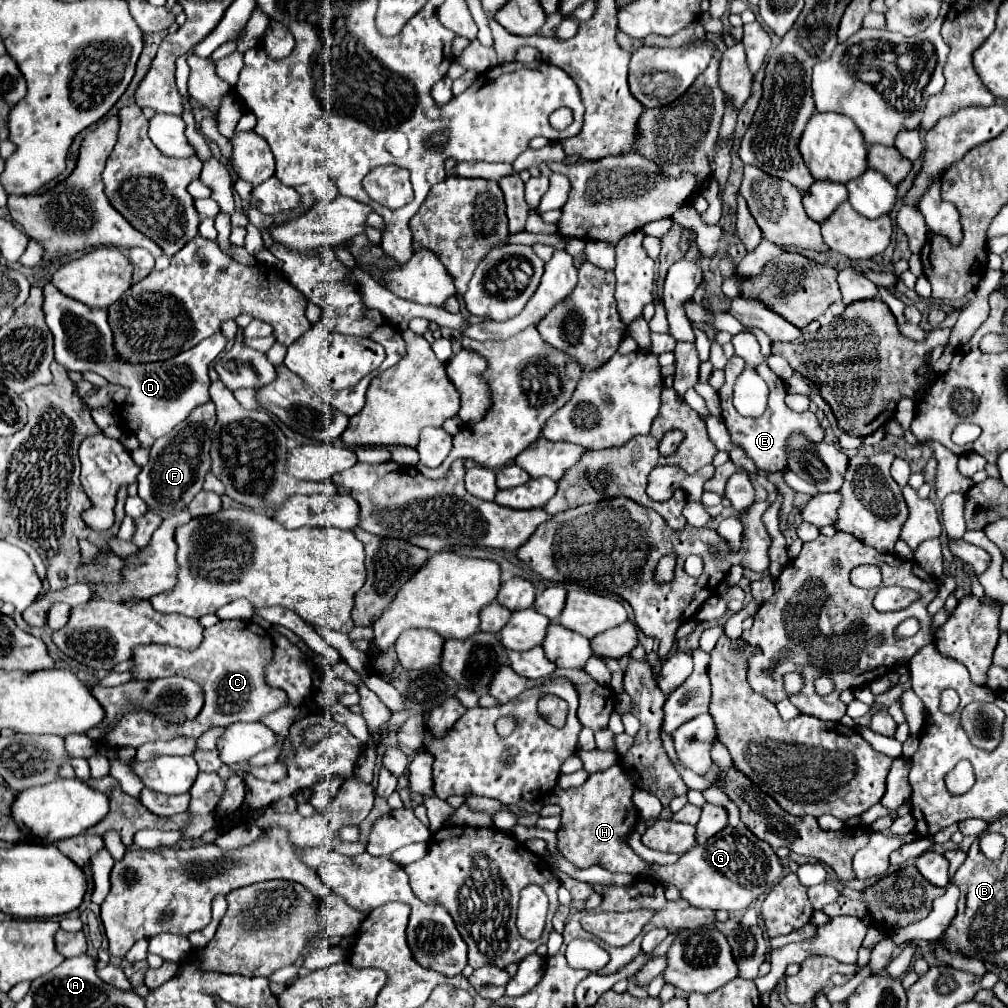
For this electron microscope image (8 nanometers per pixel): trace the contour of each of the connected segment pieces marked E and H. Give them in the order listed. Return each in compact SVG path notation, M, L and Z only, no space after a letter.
M734 355L732 359L728 359L724 371L726 371L726 383L724 387L720 389L720 401L722 401L722 419L728 427L728 433L730 433L730 439L734 445L738 445L746 457L750 457L754 461L754 465L762 471L784 471L788 467L788 455L786 455L786 449L788 449L788 439L798 433L798 435L804 435L808 437L810 441L818 443L824 438L824 431L816 419L816 415L812 411L804 411L804 413L796 413L792 409L788 409L788 405L784 403L784 397L786 397L786 383L782 379L778 379L778 375L766 365L766 363L760 363L756 367L758 375L768 383L770 387L770 399L768 399L768 409L762 417L756 417L756 419L750 419L750 417L742 417L734 405L732 405L732 387L734 387L734 381L736 377L744 371L744 359Z
M612 765L606 771L592 773L582 787L552 789L544 797L544 801L558 803L562 807L562 825L556 833L560 855L578 869L600 865L608 871L632 869L626 873L632 873L634 877L640 875L646 869L646 863L626 843L628 835L640 821L638 809L632 801L632 793L634 793L634 781L628 775L624 775L618 765Z

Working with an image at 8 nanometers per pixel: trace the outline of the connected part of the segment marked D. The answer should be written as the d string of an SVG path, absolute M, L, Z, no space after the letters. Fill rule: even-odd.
M46 283L44 287L46 301L46 325L54 335L54 353L56 361L64 365L68 371L94 371L108 379L112 385L122 385L128 393L118 409L120 423L126 431L134 433L140 441L140 447L152 447L152 443L170 433L180 421L184 421L192 409L210 401L210 377L208 365L218 357L218 353L226 347L226 339L222 333L208 337L198 343L194 349L180 353L166 361L154 363L126 363L118 357L114 349L112 329L106 321L104 309L86 309L86 305L78 305L78 301L70 301L70 297L62 297L54 285Z

